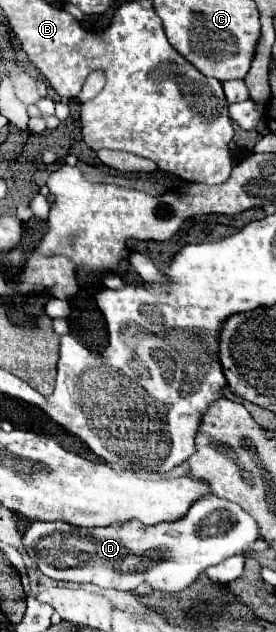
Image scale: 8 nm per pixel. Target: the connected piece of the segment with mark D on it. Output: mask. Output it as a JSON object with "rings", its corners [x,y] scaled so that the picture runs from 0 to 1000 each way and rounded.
{"rings":[[[743,782],[670,820],[634,826],[591,826],[562,832],[525,832],[511,826],[446,826],[409,829],[388,835],[264,835],[257,829],[228,826],[112,826],[105,835],[83,842],[83,864],[134,899],[221,921],[272,921],[308,924],[337,921],[366,930],[417,930],[417,934],[591,934],[591,937],[656,937],[670,934],[728,905],[757,896],[808,889],[830,880],[888,877],[895,864],[909,864],[938,851],[931,826],[851,794],[808,791],[779,782]]]}

